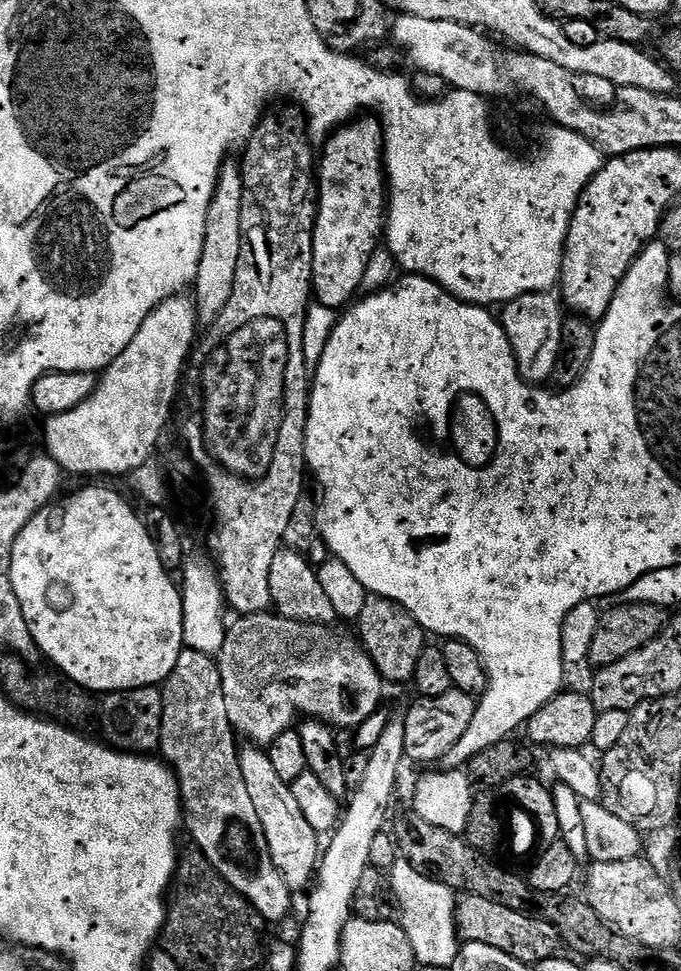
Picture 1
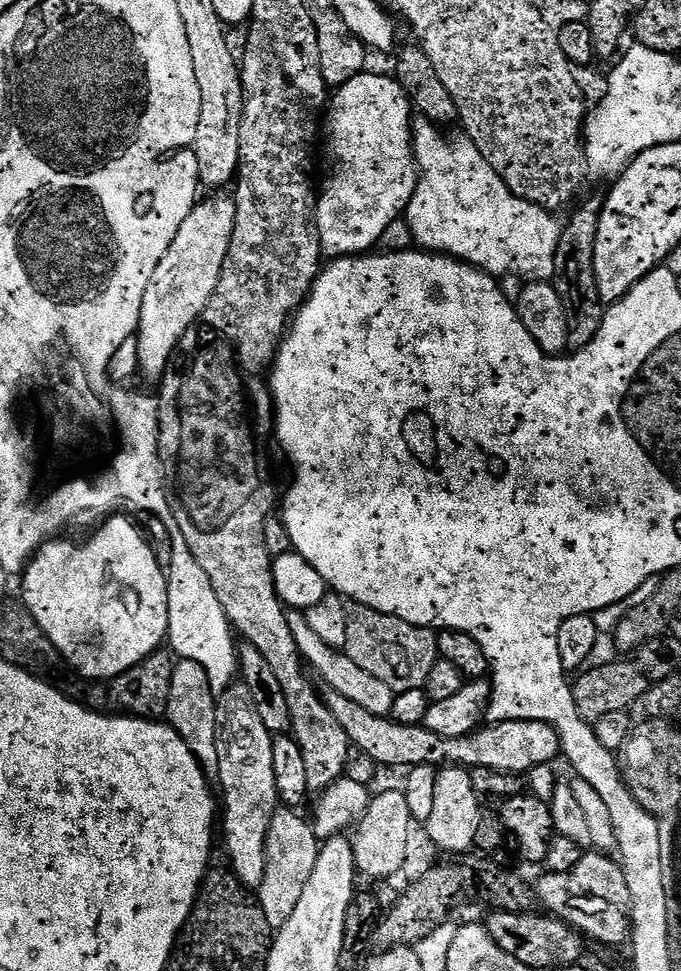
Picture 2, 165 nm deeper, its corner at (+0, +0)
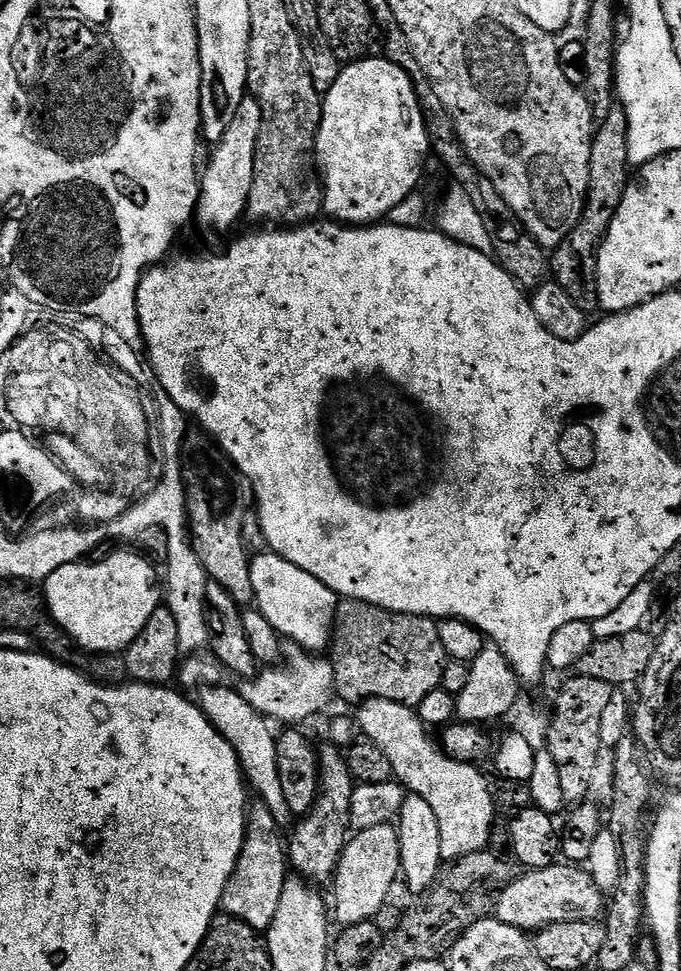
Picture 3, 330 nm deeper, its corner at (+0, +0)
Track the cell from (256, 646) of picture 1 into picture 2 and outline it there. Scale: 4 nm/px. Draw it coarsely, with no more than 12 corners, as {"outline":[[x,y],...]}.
{"outline":[[243,682],[216,701],[230,870],[266,878],[273,733]]}

